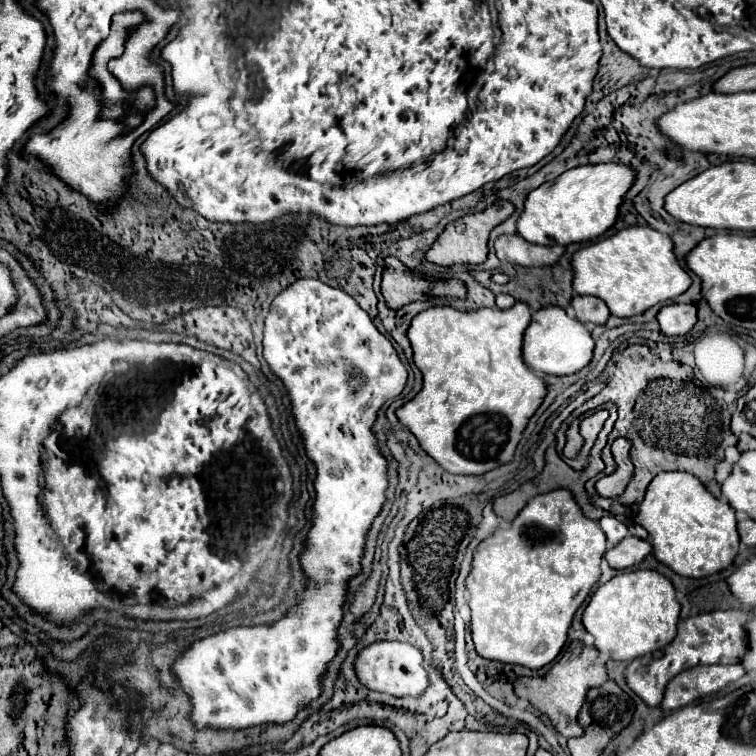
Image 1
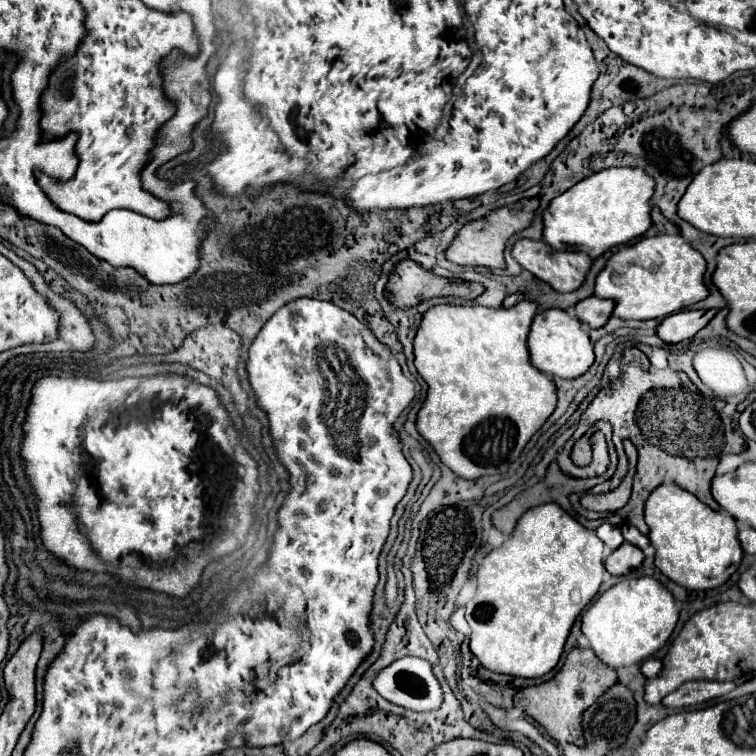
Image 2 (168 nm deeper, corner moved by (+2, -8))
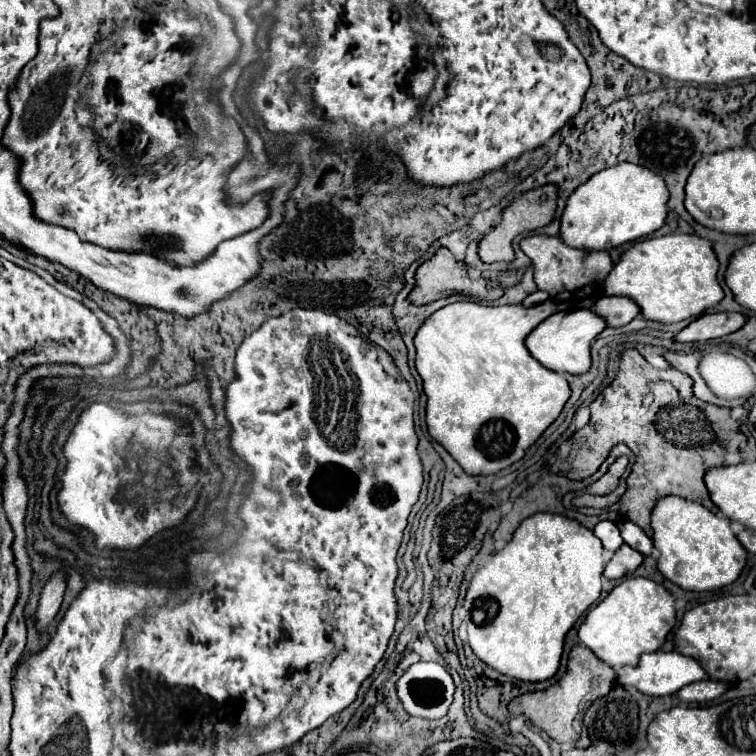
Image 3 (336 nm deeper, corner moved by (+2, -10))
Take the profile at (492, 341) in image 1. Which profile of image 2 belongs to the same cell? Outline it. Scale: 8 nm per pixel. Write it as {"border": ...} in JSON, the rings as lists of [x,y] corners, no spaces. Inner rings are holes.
{"border":[[[524,300],[508,310],[438,304],[422,316],[418,334],[414,338],[414,364],[418,374],[428,384],[428,398],[418,412],[416,424],[418,432],[434,446],[442,462],[462,478],[476,480],[482,476],[508,472],[522,448],[556,408],[556,386],[546,374],[532,366],[526,348],[526,336],[536,310],[538,306],[532,300]]]}

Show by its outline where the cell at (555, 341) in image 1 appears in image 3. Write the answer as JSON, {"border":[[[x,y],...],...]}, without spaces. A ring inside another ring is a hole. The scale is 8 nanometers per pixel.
{"border":[[[574,308],[548,316],[526,338],[530,354],[548,370],[558,374],[584,374],[590,370],[590,340],[606,328],[606,322],[592,310]]]}

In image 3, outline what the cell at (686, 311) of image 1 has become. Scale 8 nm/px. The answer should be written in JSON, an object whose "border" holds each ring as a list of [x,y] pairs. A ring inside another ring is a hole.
{"border":[[[714,312],[702,314],[700,318],[692,320],[686,328],[682,328],[674,340],[676,342],[704,342],[710,338],[718,338],[738,330],[746,318],[738,312]]]}

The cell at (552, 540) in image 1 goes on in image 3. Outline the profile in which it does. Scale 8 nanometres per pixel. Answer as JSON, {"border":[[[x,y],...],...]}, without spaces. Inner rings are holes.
{"border":[[[538,512],[522,520],[512,540],[496,552],[472,578],[464,606],[468,608],[468,644],[474,654],[494,670],[528,682],[540,682],[556,674],[564,636],[574,622],[600,598],[600,578],[604,570],[602,542],[592,530],[572,518]]]}

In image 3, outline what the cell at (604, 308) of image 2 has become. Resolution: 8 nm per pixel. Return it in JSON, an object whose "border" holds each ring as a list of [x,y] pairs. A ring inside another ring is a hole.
{"border":[[[600,296],[594,304],[598,316],[606,320],[608,326],[624,326],[638,316],[638,306],[624,296]]]}

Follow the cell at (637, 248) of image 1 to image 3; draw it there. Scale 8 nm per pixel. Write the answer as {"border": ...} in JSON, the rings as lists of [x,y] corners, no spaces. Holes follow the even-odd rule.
{"border":[[[670,234],[630,246],[604,280],[604,294],[626,296],[640,306],[640,316],[656,322],[680,322],[700,316],[724,298],[716,280],[718,260],[712,244],[696,234]]]}

